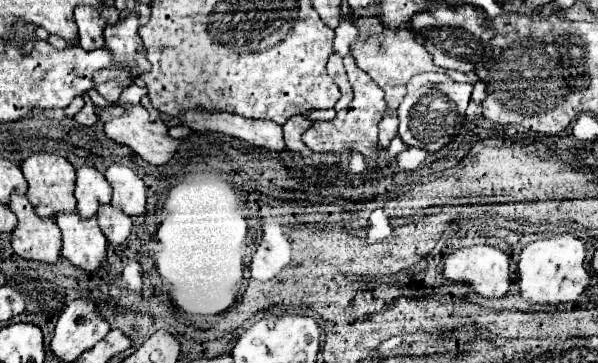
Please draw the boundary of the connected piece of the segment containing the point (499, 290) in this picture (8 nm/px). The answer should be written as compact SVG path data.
M474 245L466 249L458 249L444 257L444 277L450 283L464 283L470 285L472 293L486 297L486 299L500 299L510 291L510 261L508 255L490 245Z

